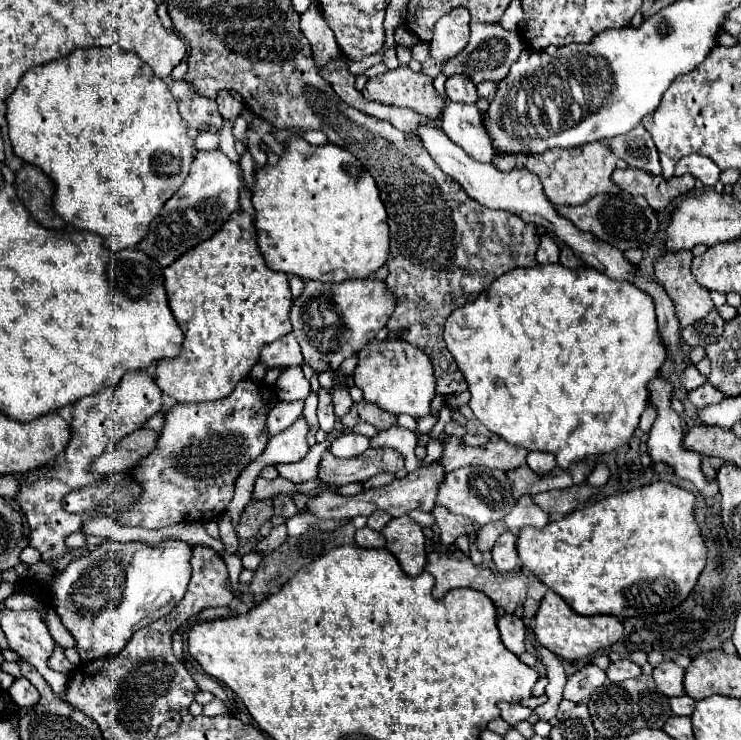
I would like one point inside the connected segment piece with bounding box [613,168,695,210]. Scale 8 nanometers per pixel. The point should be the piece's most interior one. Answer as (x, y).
(659, 192)

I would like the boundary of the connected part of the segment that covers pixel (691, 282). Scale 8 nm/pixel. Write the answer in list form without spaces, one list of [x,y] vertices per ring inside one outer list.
[[[685,250],[679,254],[665,254],[655,262],[655,278],[665,288],[669,298],[673,300],[681,328],[699,322],[701,318],[705,318],[713,310],[713,302],[711,302],[709,292],[703,286],[699,286],[695,282],[695,276],[691,274],[691,258],[693,258],[693,254],[689,250]]]

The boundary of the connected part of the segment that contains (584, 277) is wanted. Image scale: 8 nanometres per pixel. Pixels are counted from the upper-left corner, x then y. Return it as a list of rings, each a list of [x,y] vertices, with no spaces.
[[[535,264],[529,268],[519,268],[519,270],[511,270],[511,272],[503,274],[503,278],[497,278],[487,292],[479,294],[477,300],[463,304],[449,314],[449,318],[445,322],[445,330],[443,330],[443,340],[469,384],[469,392],[471,392],[469,408],[473,410],[475,418],[489,432],[505,438],[509,444],[527,448],[529,452],[543,450],[543,452],[555,454],[557,466],[561,466],[565,470],[569,464],[573,464],[577,460],[583,460],[589,456],[601,456],[601,454],[617,450],[629,442],[629,438],[633,436],[633,430],[639,424],[643,410],[649,404],[647,402],[647,382],[651,378],[655,378],[655,374],[659,374],[659,370],[665,362],[665,356],[667,356],[665,348],[659,342],[659,328],[657,328],[655,306],[653,306],[651,296],[645,294],[643,290],[639,290],[631,282],[611,280],[609,276],[597,272],[589,266],[579,266],[579,270],[571,270],[561,264]]]

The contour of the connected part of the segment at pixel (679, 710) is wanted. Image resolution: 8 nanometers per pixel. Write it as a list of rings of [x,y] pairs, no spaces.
[[[683,694],[683,696],[677,696],[677,698],[669,698],[669,706],[671,706],[673,714],[677,714],[677,716],[691,716],[695,700],[689,698],[687,694]]]

